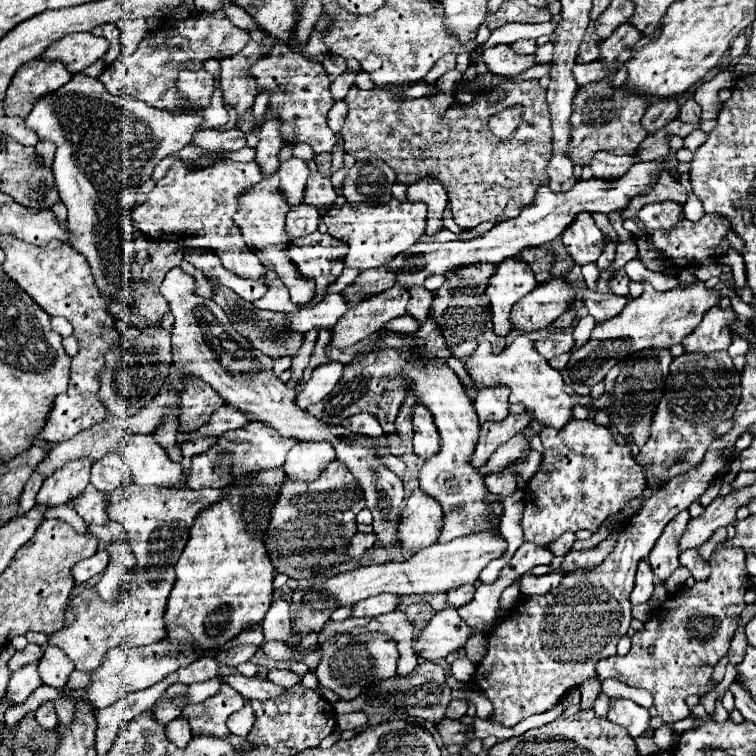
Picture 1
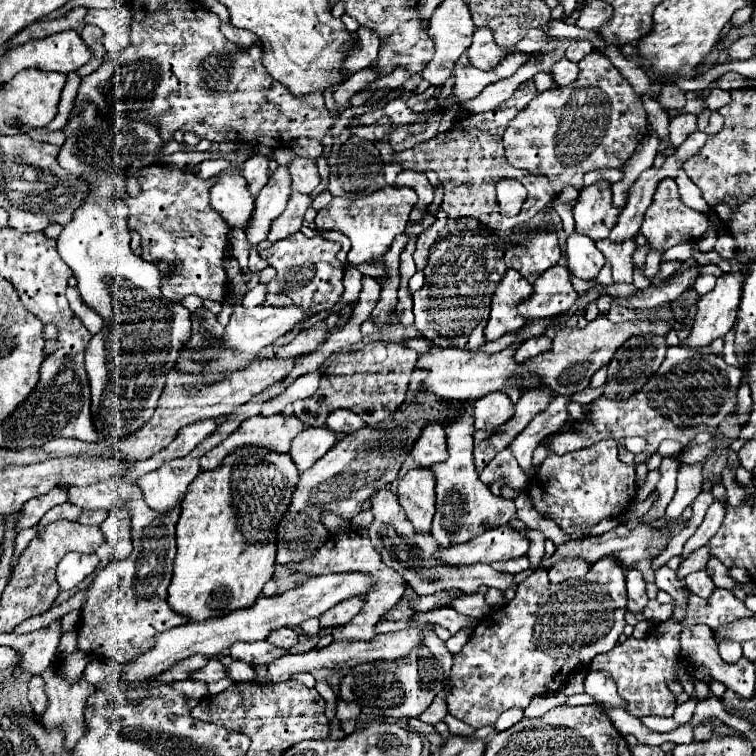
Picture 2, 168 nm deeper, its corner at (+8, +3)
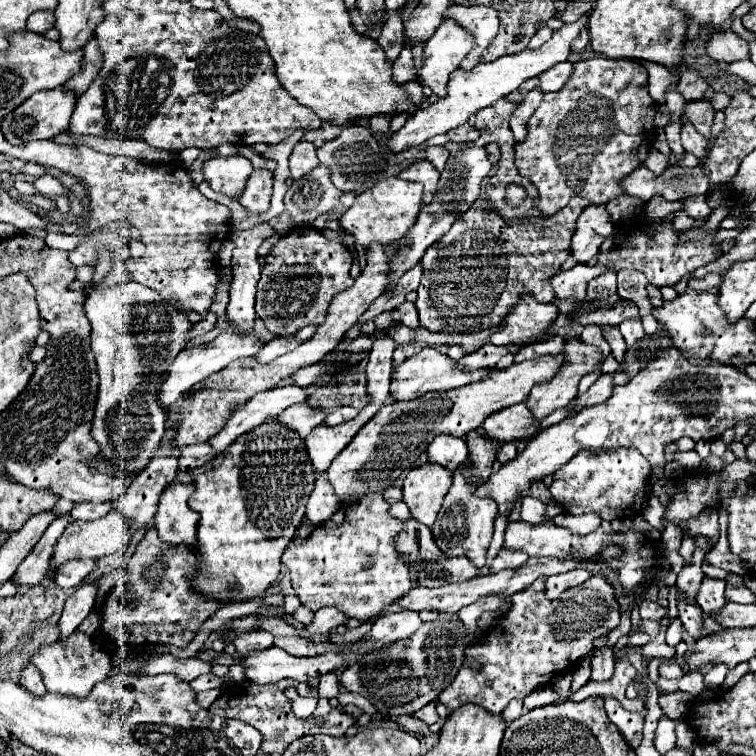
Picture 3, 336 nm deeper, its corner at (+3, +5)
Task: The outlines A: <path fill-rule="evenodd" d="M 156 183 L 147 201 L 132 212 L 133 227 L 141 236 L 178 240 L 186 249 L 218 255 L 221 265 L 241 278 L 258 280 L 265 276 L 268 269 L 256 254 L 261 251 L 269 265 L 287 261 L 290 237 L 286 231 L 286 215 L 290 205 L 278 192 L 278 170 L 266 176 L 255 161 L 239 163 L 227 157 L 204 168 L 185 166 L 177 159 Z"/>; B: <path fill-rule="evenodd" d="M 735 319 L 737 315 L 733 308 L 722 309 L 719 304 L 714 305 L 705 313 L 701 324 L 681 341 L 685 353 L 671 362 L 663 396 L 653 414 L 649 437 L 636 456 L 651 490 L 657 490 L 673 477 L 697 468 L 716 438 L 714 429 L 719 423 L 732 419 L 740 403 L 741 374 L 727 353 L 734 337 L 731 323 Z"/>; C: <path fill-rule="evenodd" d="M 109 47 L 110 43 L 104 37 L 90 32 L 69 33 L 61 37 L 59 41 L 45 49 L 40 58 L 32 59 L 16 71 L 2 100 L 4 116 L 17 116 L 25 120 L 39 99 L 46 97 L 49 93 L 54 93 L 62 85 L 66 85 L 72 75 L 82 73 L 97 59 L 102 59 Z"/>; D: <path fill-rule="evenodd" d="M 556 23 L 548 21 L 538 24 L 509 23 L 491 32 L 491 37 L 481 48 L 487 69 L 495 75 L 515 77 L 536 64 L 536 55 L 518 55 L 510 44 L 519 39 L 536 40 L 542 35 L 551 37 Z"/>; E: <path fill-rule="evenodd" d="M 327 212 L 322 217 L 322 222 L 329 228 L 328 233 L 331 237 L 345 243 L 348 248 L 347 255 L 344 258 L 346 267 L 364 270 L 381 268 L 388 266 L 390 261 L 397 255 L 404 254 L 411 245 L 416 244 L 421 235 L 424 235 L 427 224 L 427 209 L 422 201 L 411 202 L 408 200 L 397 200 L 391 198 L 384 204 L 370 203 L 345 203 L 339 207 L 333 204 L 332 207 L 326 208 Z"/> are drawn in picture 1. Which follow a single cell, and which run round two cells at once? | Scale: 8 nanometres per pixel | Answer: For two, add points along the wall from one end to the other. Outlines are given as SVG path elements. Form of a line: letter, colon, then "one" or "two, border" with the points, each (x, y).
A: two, border (265, 175), (237, 198), (233, 215), (244, 242), (256, 252)
B: two, border (726, 350), (705, 352), (685, 352)
C: two, border (40, 58), (46, 62), (59, 61), (71, 75)
D: two, border (509, 45), (497, 43), (481, 50)
E: one

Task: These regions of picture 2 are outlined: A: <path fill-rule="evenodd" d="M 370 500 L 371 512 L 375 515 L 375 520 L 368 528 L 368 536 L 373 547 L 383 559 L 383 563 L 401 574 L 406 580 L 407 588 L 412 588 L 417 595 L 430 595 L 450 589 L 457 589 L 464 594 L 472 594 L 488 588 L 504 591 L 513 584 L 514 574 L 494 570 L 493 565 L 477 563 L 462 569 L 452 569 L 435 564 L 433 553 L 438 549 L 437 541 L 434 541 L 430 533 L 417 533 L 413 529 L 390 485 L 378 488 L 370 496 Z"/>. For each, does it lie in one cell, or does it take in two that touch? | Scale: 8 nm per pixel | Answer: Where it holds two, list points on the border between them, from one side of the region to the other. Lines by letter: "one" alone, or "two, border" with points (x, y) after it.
A: one

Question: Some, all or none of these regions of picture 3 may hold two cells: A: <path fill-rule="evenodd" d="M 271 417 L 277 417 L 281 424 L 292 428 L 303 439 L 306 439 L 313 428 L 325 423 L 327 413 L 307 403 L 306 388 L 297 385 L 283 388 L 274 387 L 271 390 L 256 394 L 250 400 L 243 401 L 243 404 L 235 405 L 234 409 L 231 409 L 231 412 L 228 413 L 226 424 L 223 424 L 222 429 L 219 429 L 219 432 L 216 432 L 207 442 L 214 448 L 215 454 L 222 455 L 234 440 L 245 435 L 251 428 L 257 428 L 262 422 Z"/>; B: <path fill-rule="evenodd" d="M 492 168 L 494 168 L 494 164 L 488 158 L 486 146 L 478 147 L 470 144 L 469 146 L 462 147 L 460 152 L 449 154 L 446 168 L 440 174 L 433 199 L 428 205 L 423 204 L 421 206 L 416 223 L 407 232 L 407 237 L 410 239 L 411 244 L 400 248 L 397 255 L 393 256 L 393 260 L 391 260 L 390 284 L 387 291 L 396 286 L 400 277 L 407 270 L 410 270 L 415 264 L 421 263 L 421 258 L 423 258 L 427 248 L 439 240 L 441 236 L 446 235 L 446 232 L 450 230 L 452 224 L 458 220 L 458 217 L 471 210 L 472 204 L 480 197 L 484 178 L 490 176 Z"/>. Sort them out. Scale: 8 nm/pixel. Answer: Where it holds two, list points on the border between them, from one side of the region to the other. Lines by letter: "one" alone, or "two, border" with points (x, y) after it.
A: two, border (306, 401), (289, 405), (277, 417)
B: one

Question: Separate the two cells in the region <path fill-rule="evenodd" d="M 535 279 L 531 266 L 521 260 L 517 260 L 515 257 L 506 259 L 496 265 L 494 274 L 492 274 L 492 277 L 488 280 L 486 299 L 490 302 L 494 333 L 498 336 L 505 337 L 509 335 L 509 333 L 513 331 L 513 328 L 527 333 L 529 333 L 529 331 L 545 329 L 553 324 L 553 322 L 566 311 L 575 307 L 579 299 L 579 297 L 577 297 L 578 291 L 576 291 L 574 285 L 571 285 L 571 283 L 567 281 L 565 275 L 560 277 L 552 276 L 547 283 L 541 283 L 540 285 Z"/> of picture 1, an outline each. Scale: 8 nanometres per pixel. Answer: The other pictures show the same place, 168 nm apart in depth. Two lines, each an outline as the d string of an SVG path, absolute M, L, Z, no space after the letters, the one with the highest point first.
M515 257L496 265L488 280L486 299L490 302L494 333L498 336L505 337L513 331L511 308L537 287L535 279L531 266Z
M552 276L547 283L521 297L511 308L510 320L517 330L527 332L545 329L569 309L575 307L578 291L566 276Z

